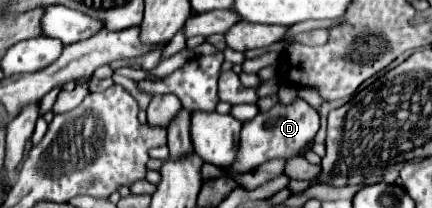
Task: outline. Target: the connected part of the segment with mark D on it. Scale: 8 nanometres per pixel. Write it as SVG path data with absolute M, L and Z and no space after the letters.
M294 99L288 105L276 103L270 111L258 113L252 121L242 125L240 133L240 151L236 151L236 163L232 167L224 167L228 173L246 173L254 171L258 165L272 161L272 159L292 159L300 155L304 145L308 145L320 129L318 111L312 109L304 99Z

